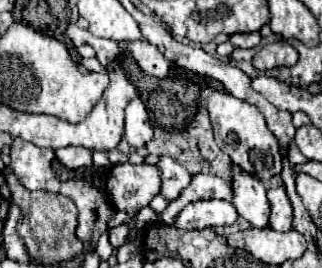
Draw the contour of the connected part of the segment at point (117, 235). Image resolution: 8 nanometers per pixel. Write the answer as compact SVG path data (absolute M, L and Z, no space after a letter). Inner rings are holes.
M122 224L122 226L112 228L112 230L110 230L110 244L112 244L114 248L122 246L122 244L126 242L126 236L128 236L132 230L134 230L136 234L140 234L140 230L138 230L138 228L132 228L130 224Z

